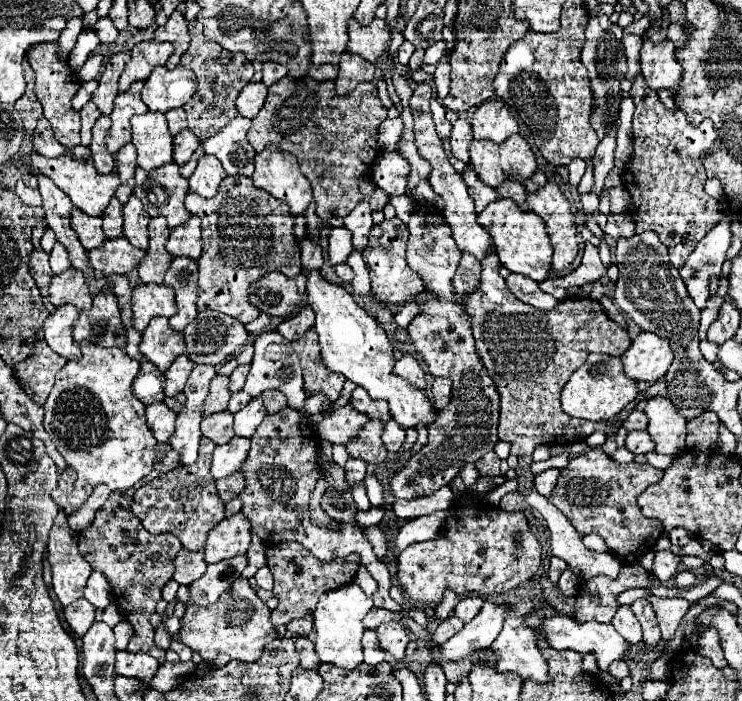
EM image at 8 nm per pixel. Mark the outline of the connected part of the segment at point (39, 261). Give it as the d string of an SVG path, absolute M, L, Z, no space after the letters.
M34 249L30 253L30 273L34 275L34 279L36 279L38 287L40 287L40 295L42 295L42 301L44 301L46 309L52 313L54 307L48 301L48 289L50 289L50 281L52 281L52 271L50 271L50 265L48 265L48 255L42 249Z

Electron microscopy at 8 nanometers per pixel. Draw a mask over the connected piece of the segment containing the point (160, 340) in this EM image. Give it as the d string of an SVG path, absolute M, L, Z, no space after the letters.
M154 317L142 333L140 351L162 373L166 373L172 361L184 353L184 339L180 333L172 331L166 317Z

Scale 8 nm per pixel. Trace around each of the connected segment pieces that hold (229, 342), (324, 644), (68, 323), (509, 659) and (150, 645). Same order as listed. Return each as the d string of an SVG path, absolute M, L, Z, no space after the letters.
M200 311L198 317L184 329L184 339L186 339L186 353L192 363L220 365L230 357L238 355L238 351L248 343L250 333L246 331L244 323L232 319L230 315L218 311Z
M348 583L344 587L338 587L330 593L324 593L318 599L316 611L314 611L314 627L316 627L316 651L320 655L322 663L332 663L336 667L354 669L362 663L362 633L364 615L373 607L371 597L362 593L362 589L356 583Z
M72 305L58 307L44 323L44 339L50 349L68 361L80 359L80 347L72 339L72 327L78 321L78 311Z
M512 613L506 615L504 629L498 639L492 643L492 649L498 651L496 671L516 673L522 679L534 679L538 683L548 683L548 667L542 657L534 633L524 627L524 617Z
M114 491L106 503L98 509L92 527L86 527L78 535L78 545L82 557L92 565L94 571L106 575L112 585L114 601L122 609L124 619L132 623L134 637L128 643L128 651L132 653L152 653L154 649L154 629L150 625L150 615L156 611L156 603L162 599L162 587L172 579L174 559L182 549L180 539L172 533L152 535L144 529L140 519L130 511L132 491Z

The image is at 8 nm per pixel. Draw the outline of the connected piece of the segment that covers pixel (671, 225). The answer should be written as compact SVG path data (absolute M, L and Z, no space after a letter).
M642 75L632 83L630 95L636 103L632 121L634 157L624 173L624 187L632 197L630 215L636 223L636 233L646 229L656 231L660 241L668 245L670 263L682 267L696 243L720 221L718 201L704 191L706 171L700 159L706 149L720 145L718 133L710 119L696 127L686 119L684 111L668 111L660 103L658 93L644 83Z

